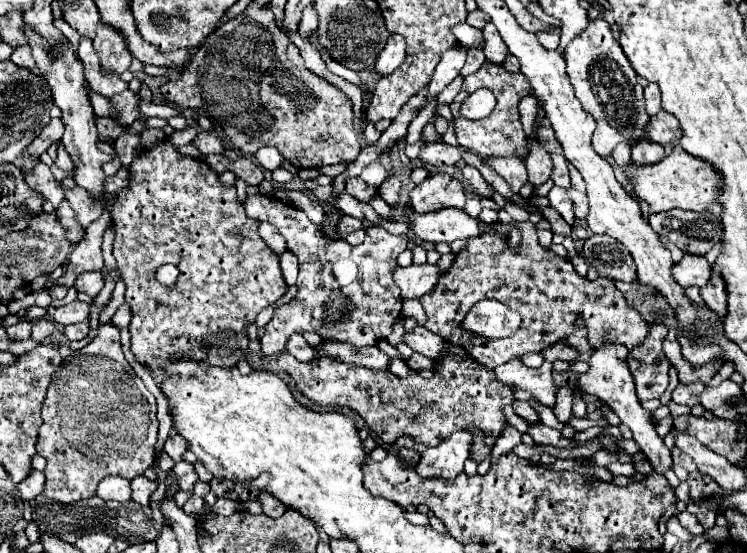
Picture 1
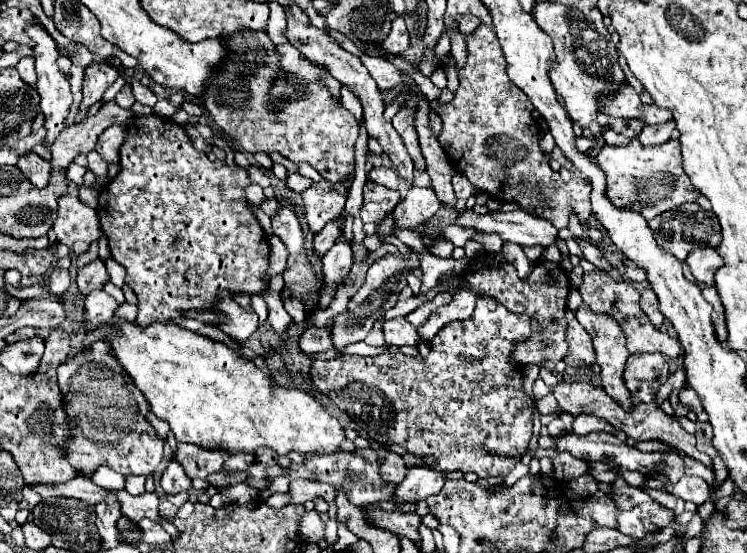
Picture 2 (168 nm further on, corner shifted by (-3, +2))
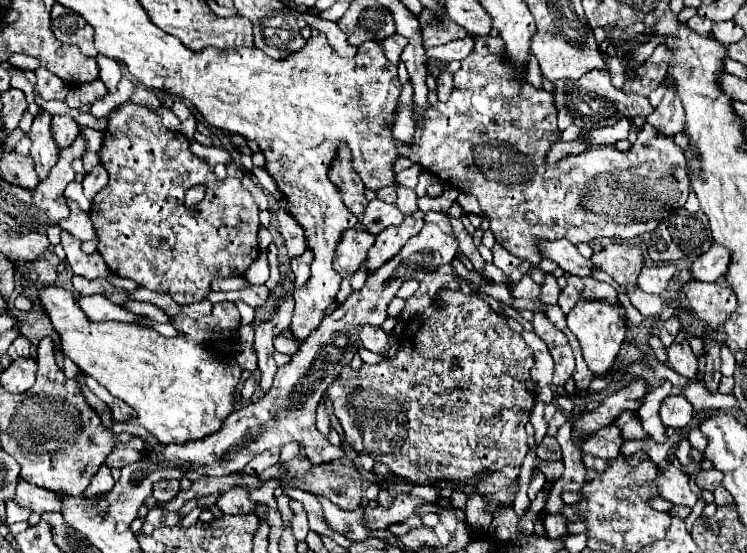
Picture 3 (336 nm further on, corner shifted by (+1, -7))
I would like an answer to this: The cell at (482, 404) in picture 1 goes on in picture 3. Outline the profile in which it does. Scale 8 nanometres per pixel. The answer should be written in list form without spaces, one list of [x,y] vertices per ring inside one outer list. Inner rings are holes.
[[[441,287],[437,291],[437,307],[427,307],[423,313],[417,313],[415,317],[411,317],[409,321],[405,321],[403,327],[403,335],[411,335],[411,339],[403,339],[401,341],[401,349],[397,353],[395,359],[381,359],[375,365],[363,365],[359,371],[351,369],[349,365],[339,373],[339,377],[331,383],[331,387],[327,389],[327,397],[333,403],[333,413],[339,419],[343,431],[345,431],[345,441],[357,451],[357,453],[367,453],[371,455],[375,461],[385,463],[395,475],[401,475],[405,479],[409,479],[411,483],[433,483],[439,479],[453,479],[453,481],[461,481],[467,477],[477,475],[481,469],[489,469],[493,471],[493,475],[489,475],[487,481],[483,481],[483,493],[493,493],[499,491],[503,485],[507,485],[509,481],[519,477],[519,467],[529,451],[527,447],[527,433],[525,433],[525,425],[529,421],[531,409],[535,405],[535,385],[531,381],[531,367],[535,365],[533,359],[533,351],[531,347],[523,341],[523,337],[513,331],[507,321],[497,315],[487,303],[483,303],[477,295],[473,293],[463,293],[461,289],[447,289]]]

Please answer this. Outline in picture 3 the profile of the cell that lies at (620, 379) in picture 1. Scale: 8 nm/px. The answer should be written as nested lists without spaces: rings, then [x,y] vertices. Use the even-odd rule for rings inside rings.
[[[593,299],[593,301],[579,301],[569,313],[567,313],[567,327],[571,333],[579,339],[579,345],[583,349],[583,359],[587,367],[597,375],[607,375],[613,367],[615,355],[621,347],[621,341],[627,335],[627,313],[625,307],[615,301],[615,305],[607,303],[605,299]]]

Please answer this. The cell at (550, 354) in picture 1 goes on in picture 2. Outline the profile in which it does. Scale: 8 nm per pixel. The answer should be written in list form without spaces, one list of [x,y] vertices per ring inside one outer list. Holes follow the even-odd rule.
[[[567,310],[567,344],[569,350],[563,358],[563,362],[567,366],[587,366],[595,362],[595,354],[593,354],[593,346],[591,346],[591,336],[583,330],[583,326],[577,322],[575,314],[571,310]]]

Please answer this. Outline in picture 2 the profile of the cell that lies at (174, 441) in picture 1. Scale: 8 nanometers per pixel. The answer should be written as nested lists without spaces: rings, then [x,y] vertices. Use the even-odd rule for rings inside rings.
[[[149,412],[149,414],[147,414],[147,420],[151,422],[151,425],[155,428],[163,441],[166,441],[166,437],[164,436],[166,436],[167,432],[170,430],[169,424],[167,424],[167,422],[164,420],[160,420],[160,418],[155,416],[155,414],[152,412]]]

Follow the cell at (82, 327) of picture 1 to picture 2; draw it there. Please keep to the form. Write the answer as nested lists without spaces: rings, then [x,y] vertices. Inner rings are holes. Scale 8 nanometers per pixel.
[[[95,290],[85,298],[85,312],[83,312],[83,326],[85,330],[99,328],[101,324],[111,322],[113,310],[117,308],[117,300],[105,294],[103,290]]]

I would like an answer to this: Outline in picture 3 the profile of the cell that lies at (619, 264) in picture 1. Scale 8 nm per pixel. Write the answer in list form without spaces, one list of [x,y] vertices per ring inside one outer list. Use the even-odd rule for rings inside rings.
[[[665,263],[665,265],[653,265],[653,267],[643,267],[641,275],[639,275],[639,287],[645,293],[661,293],[667,289],[669,281],[677,275],[677,267],[673,263]]]

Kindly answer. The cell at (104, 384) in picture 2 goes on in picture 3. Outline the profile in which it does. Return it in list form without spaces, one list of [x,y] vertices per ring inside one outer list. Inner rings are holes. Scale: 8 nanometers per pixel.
[[[131,439],[129,443],[121,443],[119,447],[115,447],[113,449],[113,453],[107,457],[107,467],[117,467],[117,469],[121,469],[121,467],[125,467],[125,465],[129,465],[129,463],[133,463],[133,461],[139,461],[141,459],[141,455],[143,455],[143,447],[145,447],[145,443],[143,443],[143,439]]]

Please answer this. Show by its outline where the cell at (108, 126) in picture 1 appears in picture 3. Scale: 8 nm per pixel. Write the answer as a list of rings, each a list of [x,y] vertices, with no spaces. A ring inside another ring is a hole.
[[[97,165],[91,173],[85,175],[83,179],[83,193],[87,199],[95,197],[95,191],[99,191],[101,187],[107,185],[107,171],[103,165]]]

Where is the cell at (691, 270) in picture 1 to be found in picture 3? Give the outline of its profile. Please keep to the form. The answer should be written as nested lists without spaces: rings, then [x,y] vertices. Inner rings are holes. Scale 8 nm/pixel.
[[[717,243],[711,245],[707,253],[703,253],[689,269],[693,279],[699,281],[715,281],[727,273],[727,265],[731,261],[731,255],[725,247],[719,247]]]

